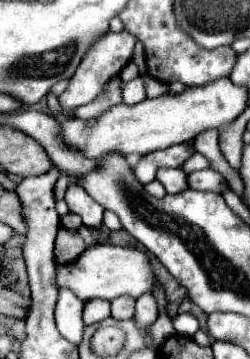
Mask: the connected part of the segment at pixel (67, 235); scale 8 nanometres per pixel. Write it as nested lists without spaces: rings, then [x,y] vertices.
[[[62,228],[56,236],[56,248],[54,248],[54,256],[58,264],[66,264],[70,260],[76,260],[82,252],[84,252],[84,240],[80,238],[78,230],[66,230]]]

